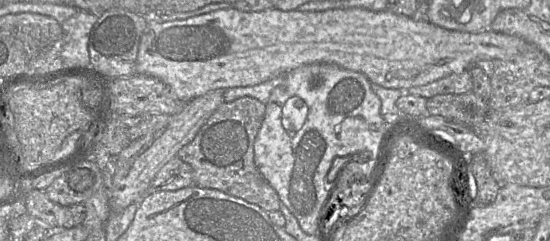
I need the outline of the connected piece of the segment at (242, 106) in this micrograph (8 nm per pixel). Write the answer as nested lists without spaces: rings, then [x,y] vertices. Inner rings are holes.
[[[250,96],[223,102],[177,156],[194,170],[194,184],[217,189],[256,204],[267,212],[277,211],[281,200],[258,170],[254,161],[256,136],[265,118],[266,104]]]

